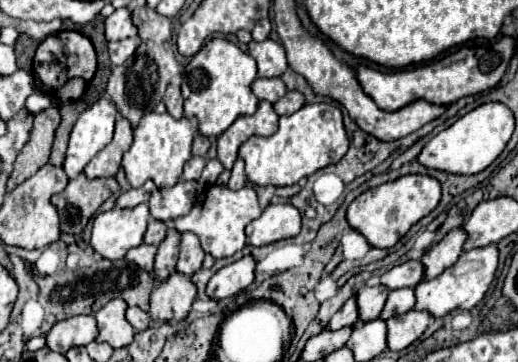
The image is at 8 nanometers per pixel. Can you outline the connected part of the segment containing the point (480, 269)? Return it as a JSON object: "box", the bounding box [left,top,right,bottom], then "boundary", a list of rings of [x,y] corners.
{"box":[413,245,497,317],"boundary":[[[487,245],[483,249],[471,249],[465,251],[457,263],[449,269],[445,269],[439,277],[429,279],[429,281],[421,281],[415,287],[415,295],[417,295],[417,303],[413,309],[417,311],[427,311],[431,317],[445,317],[455,309],[473,309],[487,293],[491,281],[495,279],[495,271],[497,271],[497,247],[495,245]]]}

